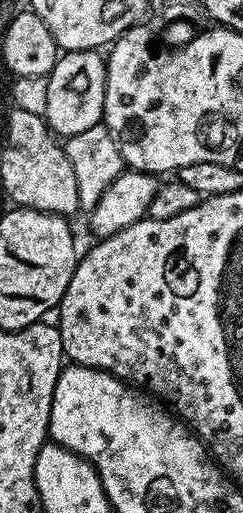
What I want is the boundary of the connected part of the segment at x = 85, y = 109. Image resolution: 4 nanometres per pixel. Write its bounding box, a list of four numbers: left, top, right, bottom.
[44,50,107,138]

